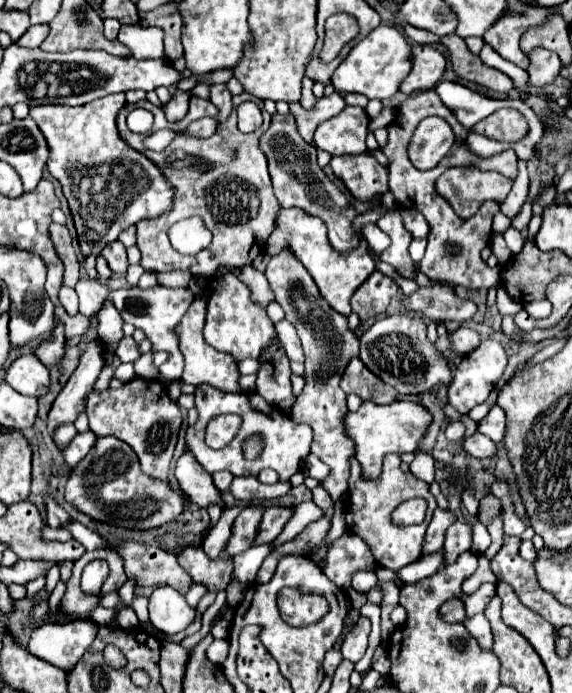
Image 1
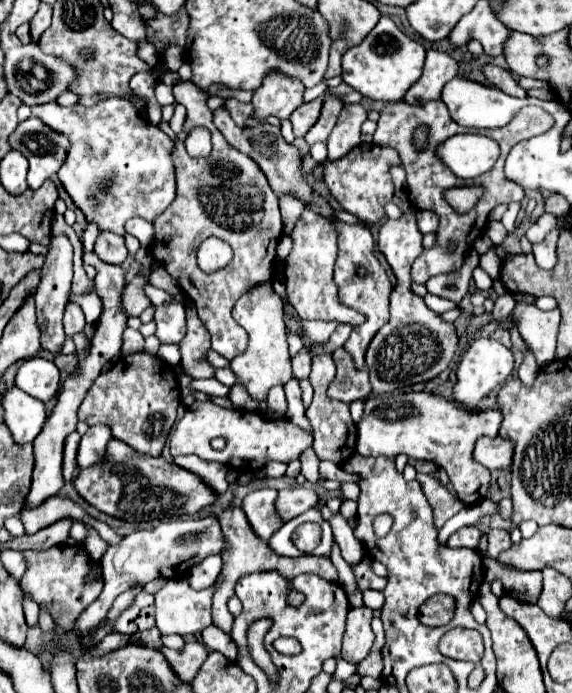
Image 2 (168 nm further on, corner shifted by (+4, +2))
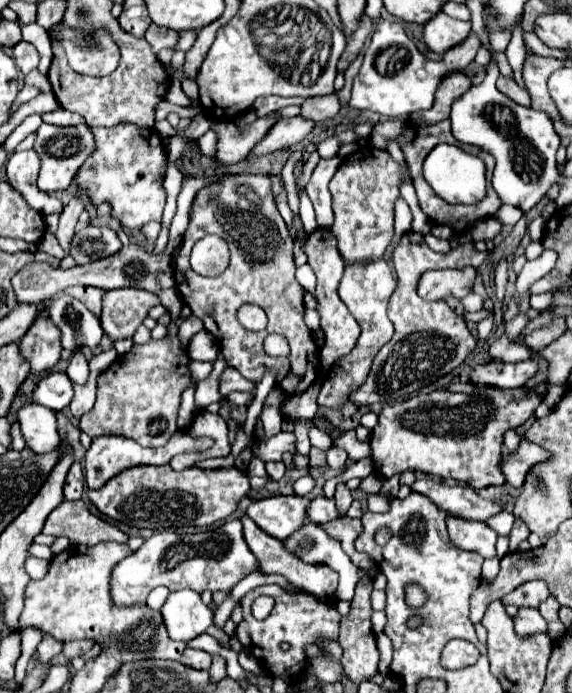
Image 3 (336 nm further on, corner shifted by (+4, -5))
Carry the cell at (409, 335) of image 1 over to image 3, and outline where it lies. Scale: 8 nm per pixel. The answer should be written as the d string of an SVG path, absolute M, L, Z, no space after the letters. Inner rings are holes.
M406 233L394 249L394 267L398 273L398 287L388 303L388 317L394 323L394 337L380 349L374 359L372 371L366 383L350 395L350 401L358 407L374 405L374 403L392 403L402 401L418 393L422 387L434 383L436 379L454 371L476 347L476 339L466 327L464 317L456 315L448 305L440 305L438 301L424 301L418 297L416 287L418 279L424 271L442 269L462 269L462 267L480 267L488 253L480 253L468 245L460 245L448 253L432 251L420 233ZM380 365L380 367L378 367Z

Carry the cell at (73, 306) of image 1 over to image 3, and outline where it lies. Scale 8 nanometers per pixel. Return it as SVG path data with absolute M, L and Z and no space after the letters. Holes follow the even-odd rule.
M76 349L76 355L72 357L72 361L66 369L66 375L70 377L72 383L78 383L78 385L84 385L88 381L88 363L78 349Z

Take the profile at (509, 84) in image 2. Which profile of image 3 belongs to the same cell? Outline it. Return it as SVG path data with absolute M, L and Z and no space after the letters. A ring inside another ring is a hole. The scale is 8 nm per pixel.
M498 77L498 89L504 93L504 95L508 95L512 101L516 101L516 103L520 103L520 105L530 105L530 95L528 95L528 91L524 89L524 87L520 87L514 79L510 79L510 77Z

